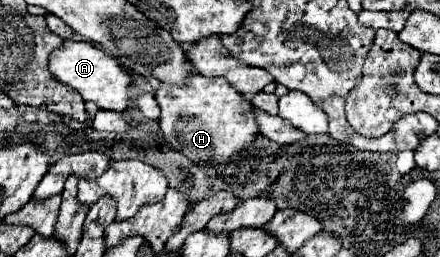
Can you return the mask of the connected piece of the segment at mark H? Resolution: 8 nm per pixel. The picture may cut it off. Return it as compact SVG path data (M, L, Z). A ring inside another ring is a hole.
M191 73L185 79L185 85L161 83L161 87L155 91L155 99L161 107L159 127L165 135L165 141L201 165L233 161L233 157L237 157L241 149L247 149L259 133L251 115L253 105L223 77Z

